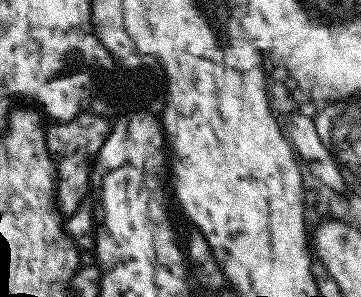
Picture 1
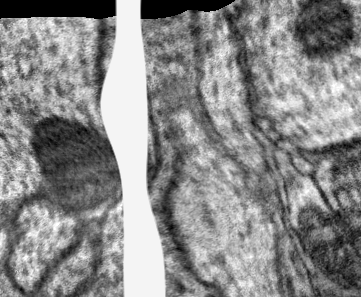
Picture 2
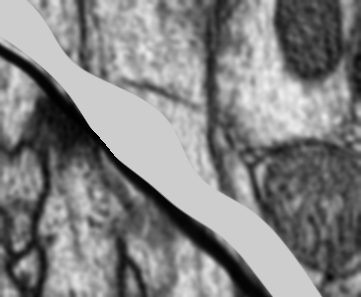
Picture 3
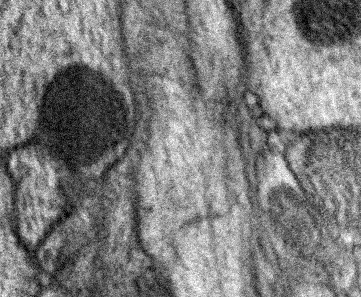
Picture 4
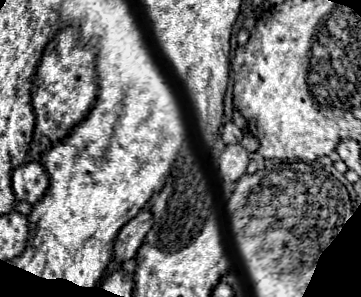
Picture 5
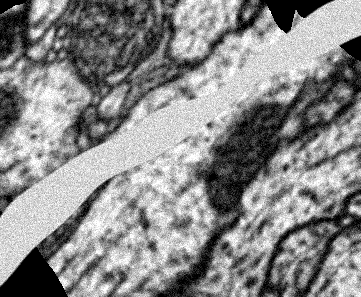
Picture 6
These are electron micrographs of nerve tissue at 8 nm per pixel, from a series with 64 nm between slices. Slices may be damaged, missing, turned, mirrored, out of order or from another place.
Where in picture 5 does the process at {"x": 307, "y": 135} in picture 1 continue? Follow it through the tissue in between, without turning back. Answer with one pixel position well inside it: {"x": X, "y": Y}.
{"x": 234, "y": 159}

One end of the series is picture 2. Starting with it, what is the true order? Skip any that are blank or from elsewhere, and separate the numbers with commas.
2, 4, 1, 3, 6, 5

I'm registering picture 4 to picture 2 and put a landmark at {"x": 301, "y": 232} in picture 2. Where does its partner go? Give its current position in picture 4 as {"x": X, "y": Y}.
{"x": 272, "y": 214}

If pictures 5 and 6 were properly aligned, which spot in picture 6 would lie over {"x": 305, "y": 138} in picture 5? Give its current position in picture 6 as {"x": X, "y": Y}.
{"x": 54, "y": 87}

